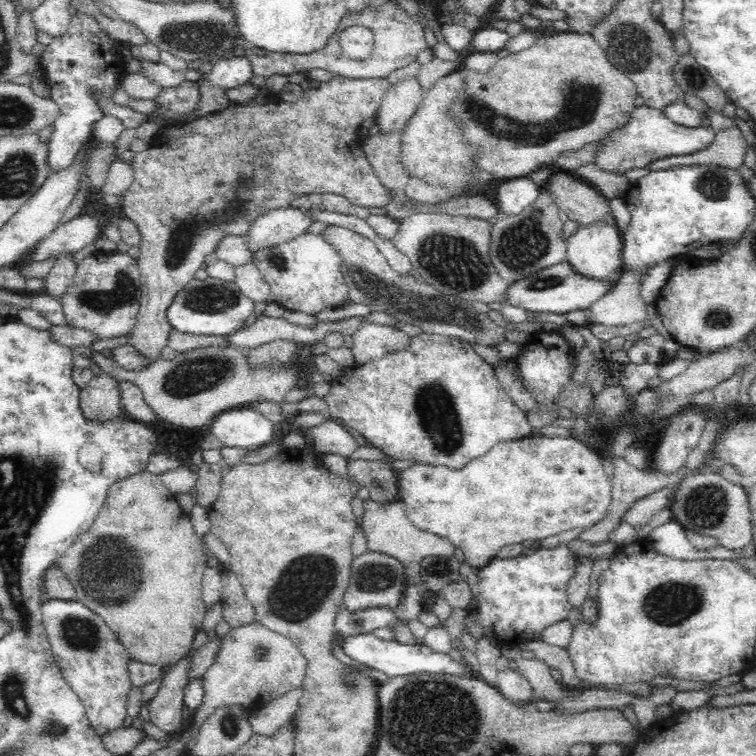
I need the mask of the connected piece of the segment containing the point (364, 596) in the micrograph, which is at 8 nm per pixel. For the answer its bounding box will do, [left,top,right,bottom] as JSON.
[344,550,408,610]

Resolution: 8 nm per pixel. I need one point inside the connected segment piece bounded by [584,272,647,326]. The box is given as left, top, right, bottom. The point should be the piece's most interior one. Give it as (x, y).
(621, 306)

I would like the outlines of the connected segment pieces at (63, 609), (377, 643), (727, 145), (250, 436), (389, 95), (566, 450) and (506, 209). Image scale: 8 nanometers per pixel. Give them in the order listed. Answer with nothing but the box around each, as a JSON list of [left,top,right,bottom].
[[41,600,133,735],[343,633,475,679],[651,125,746,170],[208,406,274,448],[376,75,425,130],[393,435,613,570],[496,174,543,215]]

